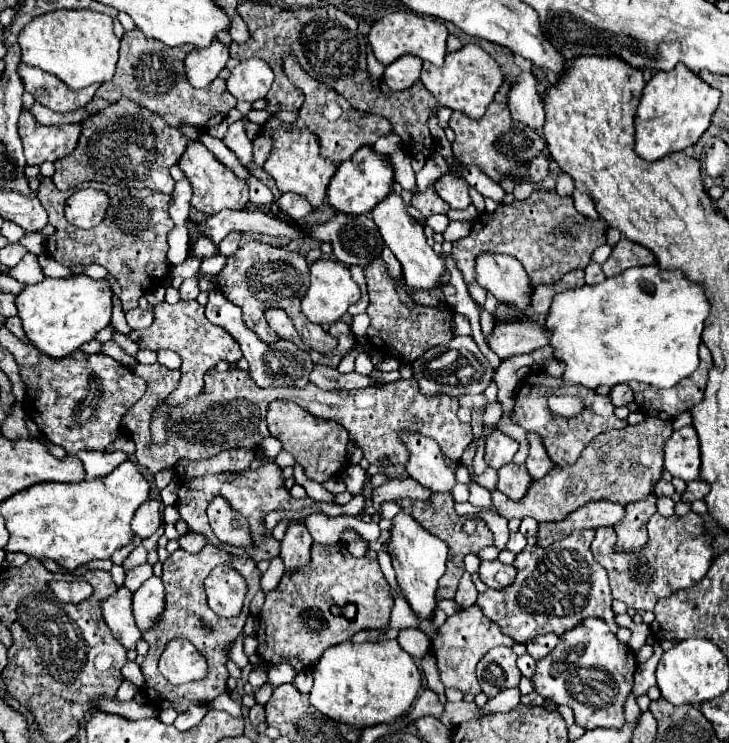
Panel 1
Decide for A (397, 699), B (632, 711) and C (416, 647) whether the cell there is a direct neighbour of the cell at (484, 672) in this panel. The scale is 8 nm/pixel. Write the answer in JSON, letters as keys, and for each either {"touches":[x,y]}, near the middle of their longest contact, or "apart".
{"A":"apart","B":"apart","C":"apart"}

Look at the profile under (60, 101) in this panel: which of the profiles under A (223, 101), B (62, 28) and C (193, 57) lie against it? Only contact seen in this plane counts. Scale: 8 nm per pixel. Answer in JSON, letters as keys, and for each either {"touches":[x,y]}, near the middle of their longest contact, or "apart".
{"A":{"touches":[69,111]},"B":{"touches":[56,76]},"C":"apart"}

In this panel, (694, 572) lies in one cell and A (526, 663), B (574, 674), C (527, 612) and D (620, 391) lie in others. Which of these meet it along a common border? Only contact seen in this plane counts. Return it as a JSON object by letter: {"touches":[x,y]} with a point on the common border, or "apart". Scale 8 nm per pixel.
{"A":"apart","B":"apart","C":{"touches":[601,565]},"D":"apart"}

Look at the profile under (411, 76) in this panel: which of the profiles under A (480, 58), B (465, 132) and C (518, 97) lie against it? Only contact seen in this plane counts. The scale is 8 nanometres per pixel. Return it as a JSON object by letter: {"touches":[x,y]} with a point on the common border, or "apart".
{"A":{"touches":[420,70]},"B":"apart","C":"apart"}

